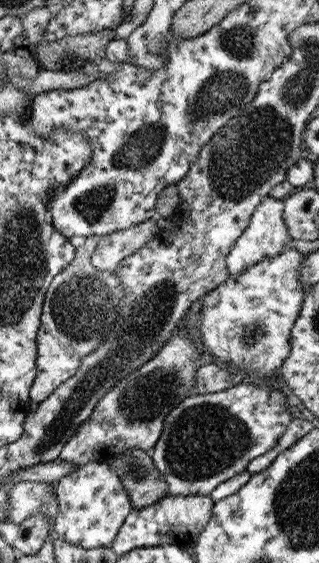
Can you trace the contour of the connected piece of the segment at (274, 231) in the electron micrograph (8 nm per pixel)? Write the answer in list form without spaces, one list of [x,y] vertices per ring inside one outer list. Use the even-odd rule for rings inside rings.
[[[265,197],[255,212],[251,214],[251,218],[247,228],[243,231],[243,234],[233,244],[231,252],[226,256],[226,267],[228,273],[231,273],[233,277],[239,275],[243,269],[262,262],[265,258],[272,258],[272,256],[279,255],[285,250],[287,241],[291,239],[289,232],[287,232],[287,226],[285,226],[283,218],[284,199],[277,199],[274,197]]]

